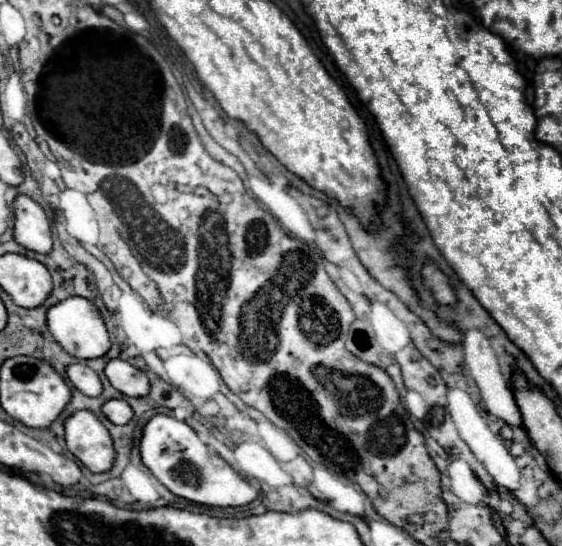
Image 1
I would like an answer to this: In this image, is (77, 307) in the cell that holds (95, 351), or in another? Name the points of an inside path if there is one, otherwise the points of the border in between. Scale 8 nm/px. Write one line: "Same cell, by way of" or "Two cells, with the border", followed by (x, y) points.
Same cell, by way of (83, 329)

